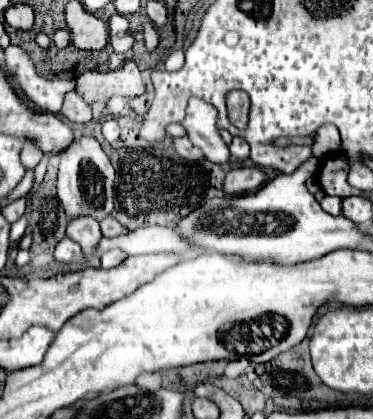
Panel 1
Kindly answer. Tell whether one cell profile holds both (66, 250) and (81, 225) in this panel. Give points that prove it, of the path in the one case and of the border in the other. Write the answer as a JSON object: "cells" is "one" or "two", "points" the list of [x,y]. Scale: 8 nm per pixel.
{"cells":"two","points":[[65,237],[71,238],[72,240],[75,240],[78,244],[80,244],[80,246],[82,247],[82,254]]}

